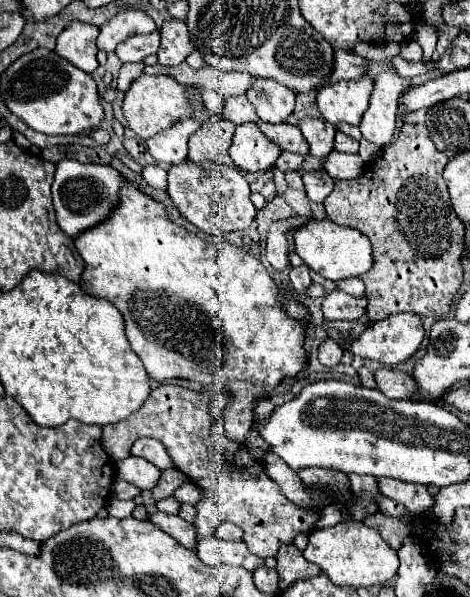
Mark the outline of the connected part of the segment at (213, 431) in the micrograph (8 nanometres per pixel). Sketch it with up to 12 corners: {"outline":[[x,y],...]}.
{"outline":[[161,384],[103,428],[123,460],[157,438],[205,490],[197,536],[237,524],[261,558],[319,514],[281,496],[209,396]]}

